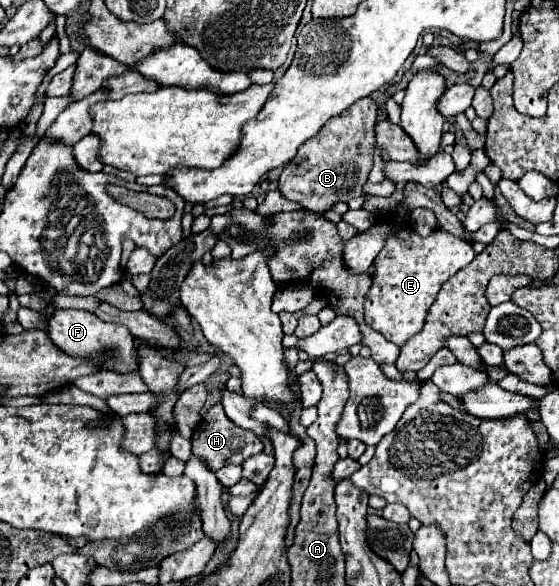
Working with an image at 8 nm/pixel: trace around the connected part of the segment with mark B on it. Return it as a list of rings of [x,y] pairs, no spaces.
[[[370,97],[356,101],[346,113],[326,123],[318,137],[312,137],[298,149],[296,157],[282,169],[278,179],[278,191],[284,199],[302,205],[302,209],[324,215],[336,203],[348,203],[354,197],[364,195],[362,187],[370,173],[370,149],[374,147],[374,123],[376,105]]]

